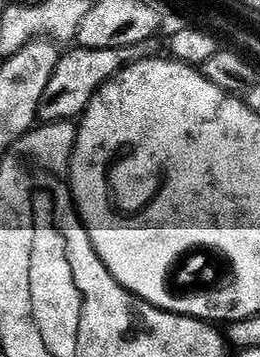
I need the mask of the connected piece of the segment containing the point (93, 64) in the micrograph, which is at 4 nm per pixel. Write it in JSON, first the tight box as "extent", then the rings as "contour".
{"extent":[38,43,155,123],"contour":[[[150,43],[113,47],[112,49],[88,49],[75,46],[61,56],[56,65],[56,73],[52,73],[52,81],[48,81],[48,89],[44,89],[44,97],[38,106],[38,117],[42,123],[64,123],[74,121],[85,111],[92,97],[116,73],[120,73],[128,65],[136,61],[155,58]]]}

